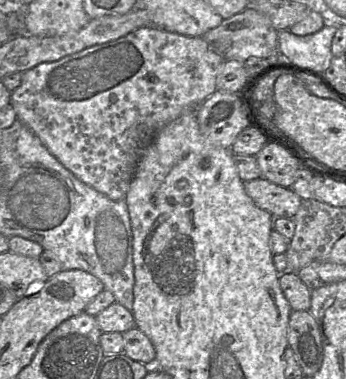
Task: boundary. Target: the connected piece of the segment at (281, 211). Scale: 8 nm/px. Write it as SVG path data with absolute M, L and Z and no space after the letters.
M263 177L245 181L244 188L253 202L273 218L293 218L303 201L291 187L279 186Z

